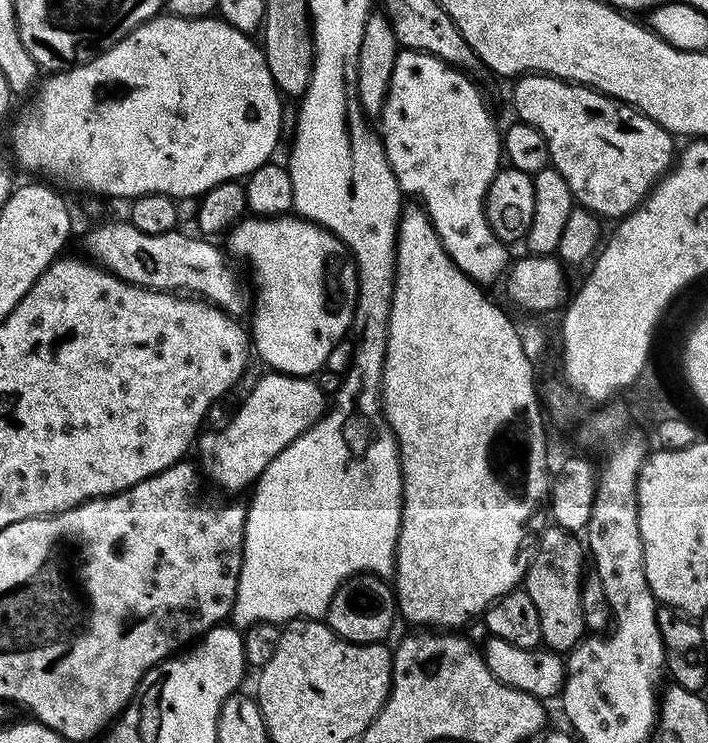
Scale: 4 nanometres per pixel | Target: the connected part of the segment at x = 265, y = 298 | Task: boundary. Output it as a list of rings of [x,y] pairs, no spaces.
[[[285,214],[282,216],[253,216],[241,219],[240,223],[232,225],[227,233],[226,248],[233,257],[237,256],[240,260],[245,260],[252,267],[252,284],[256,287],[256,301],[251,301],[250,312],[252,308],[252,328],[250,324],[250,344],[256,352],[269,365],[267,366],[273,372],[283,372],[285,376],[306,376],[315,377],[316,373],[321,371],[327,365],[330,358],[330,350],[340,340],[349,335],[352,319],[356,313],[356,293],[359,290],[359,282],[356,274],[356,261],[353,260],[351,252],[344,247],[344,244],[332,232],[327,232],[321,224],[314,224],[311,220],[305,220],[295,214]]]

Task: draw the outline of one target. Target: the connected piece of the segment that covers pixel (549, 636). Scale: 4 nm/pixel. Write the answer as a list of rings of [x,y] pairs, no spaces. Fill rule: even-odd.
[[[548,526],[540,536],[540,545],[537,546],[532,561],[526,564],[522,581],[523,591],[530,594],[534,607],[538,610],[538,618],[542,618],[542,641],[557,654],[564,654],[575,648],[586,632],[580,605],[580,567],[584,560],[586,564],[586,556],[582,551],[581,541],[579,544],[576,540],[579,539],[565,528]]]

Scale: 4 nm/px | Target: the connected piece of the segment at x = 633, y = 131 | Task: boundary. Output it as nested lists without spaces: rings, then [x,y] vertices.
[[[529,74],[521,76],[515,81],[516,84],[512,88],[512,108],[516,111],[515,119],[521,124],[529,124],[534,126],[534,130],[538,130],[538,134],[542,134],[542,138],[546,138],[546,142],[550,146],[550,164],[558,170],[558,174],[562,174],[562,178],[566,178],[566,186],[570,186],[573,201],[579,207],[588,209],[589,212],[596,213],[601,218],[607,216],[616,216],[615,218],[623,218],[629,212],[633,212],[644,203],[648,193],[660,183],[661,176],[671,169],[674,163],[674,148],[672,152],[672,143],[674,137],[671,132],[655,124],[648,116],[643,116],[637,112],[635,108],[631,108],[628,104],[621,104],[612,99],[610,96],[604,96],[601,92],[597,92],[595,88],[587,88],[585,84],[572,84],[569,80],[559,80],[556,76],[542,76],[539,74]]]

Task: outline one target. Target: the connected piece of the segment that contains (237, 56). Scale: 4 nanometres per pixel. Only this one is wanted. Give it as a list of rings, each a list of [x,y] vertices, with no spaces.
[[[171,14],[153,16],[101,56],[95,56],[90,62],[78,64],[74,68],[67,68],[64,72],[45,75],[39,81],[40,108],[34,109],[33,112],[24,112],[16,121],[11,121],[12,156],[16,159],[17,166],[25,168],[28,172],[44,171],[49,176],[49,181],[61,180],[72,188],[85,188],[88,194],[95,194],[100,198],[121,196],[125,202],[146,194],[199,198],[222,182],[247,178],[254,170],[258,170],[258,166],[273,159],[272,151],[280,140],[280,123],[284,120],[284,108],[280,105],[282,94],[276,89],[274,78],[270,78],[270,66],[266,66],[263,47],[257,41],[255,44],[252,39],[249,33],[239,32],[223,18],[191,20]]]

